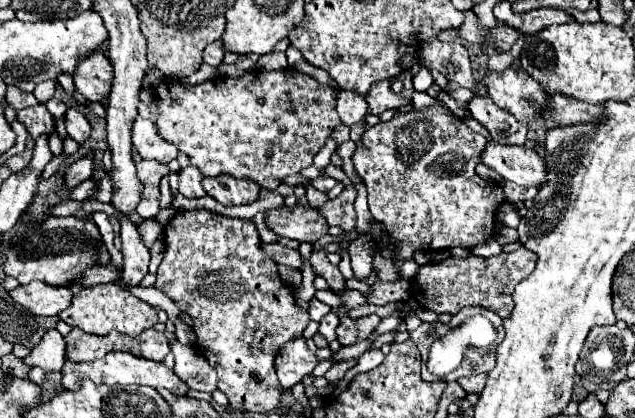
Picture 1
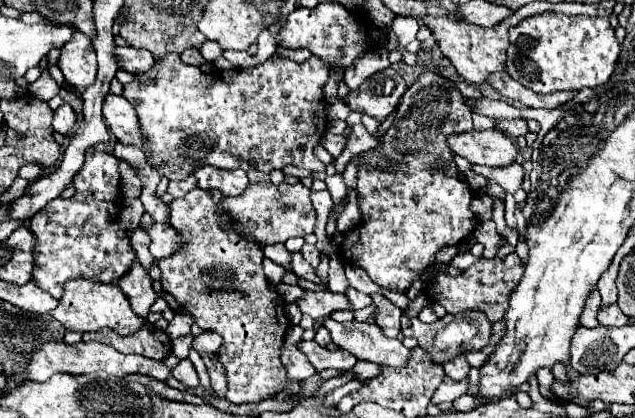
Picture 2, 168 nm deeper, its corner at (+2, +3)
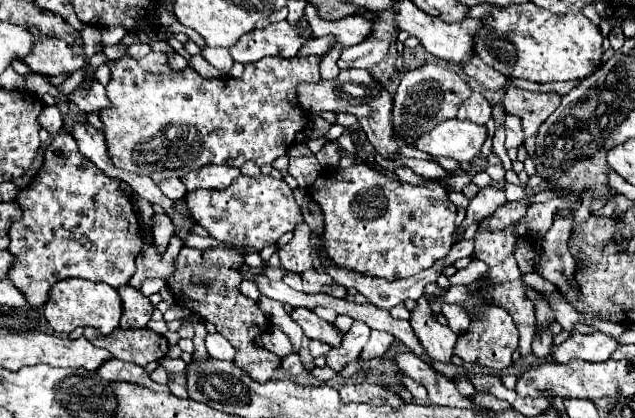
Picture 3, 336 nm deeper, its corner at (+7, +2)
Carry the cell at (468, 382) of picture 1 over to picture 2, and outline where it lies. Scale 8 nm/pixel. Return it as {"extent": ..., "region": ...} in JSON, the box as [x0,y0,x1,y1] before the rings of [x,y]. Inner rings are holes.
{"extent":[444,353,470,381],"region":[[[460,353],[460,355],[456,355],[454,359],[450,359],[448,363],[444,363],[444,371],[446,371],[446,375],[448,375],[448,377],[452,377],[452,379],[460,381],[460,379],[468,377],[470,365],[468,365],[468,361],[464,359],[464,355]]]}

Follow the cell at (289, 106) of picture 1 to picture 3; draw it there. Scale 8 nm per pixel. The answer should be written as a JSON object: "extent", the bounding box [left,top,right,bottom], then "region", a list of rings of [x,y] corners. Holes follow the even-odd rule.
{"extent":[101,52,321,184],"region":[[[151,52],[147,54],[143,60],[133,60],[129,56],[123,56],[121,60],[117,62],[109,62],[109,68],[111,68],[111,80],[109,84],[105,86],[107,90],[107,98],[111,100],[111,108],[109,110],[103,110],[101,112],[101,120],[105,124],[105,140],[107,140],[107,146],[109,146],[109,156],[111,156],[111,162],[117,166],[117,168],[123,168],[127,172],[135,172],[135,174],[141,174],[141,176],[149,176],[153,178],[157,184],[163,182],[163,180],[169,180],[173,176],[177,178],[183,178],[187,172],[191,170],[199,170],[201,166],[209,166],[209,164],[225,164],[225,166],[235,166],[235,168],[241,168],[245,162],[255,162],[257,166],[263,166],[263,164],[273,164],[273,160],[277,160],[279,156],[287,156],[289,154],[289,148],[295,144],[297,140],[297,134],[305,132],[307,124],[309,124],[309,116],[305,114],[305,110],[301,110],[301,104],[297,102],[297,86],[301,82],[319,82],[321,76],[319,76],[319,62],[321,58],[319,56],[307,56],[307,58],[277,58],[277,56],[269,56],[269,58],[263,58],[259,62],[249,62],[245,64],[245,72],[241,78],[233,78],[233,76],[219,76],[219,78],[211,78],[211,80],[203,80],[193,68],[185,68],[181,72],[175,72],[169,68],[169,62],[167,62],[167,54],[165,52]]]}

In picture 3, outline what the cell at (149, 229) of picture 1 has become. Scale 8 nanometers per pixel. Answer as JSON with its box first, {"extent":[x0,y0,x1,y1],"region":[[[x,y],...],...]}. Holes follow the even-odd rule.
{"extent":[129,235,181,288],"region":[[[177,235],[170,238],[165,254],[157,254],[153,246],[143,246],[141,254],[135,258],[137,272],[133,274],[129,284],[133,288],[141,288],[141,282],[145,278],[167,278],[173,272],[173,260],[179,250],[181,250],[181,242]]]}

